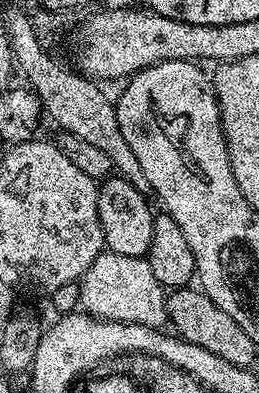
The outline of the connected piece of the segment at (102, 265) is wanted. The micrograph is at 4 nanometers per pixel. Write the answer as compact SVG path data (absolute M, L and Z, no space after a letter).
M104 251L91 262L91 266L79 281L81 285L80 307L88 315L124 324L142 324L161 328L166 323L165 302L167 289L151 274L148 259L140 256L124 256Z

